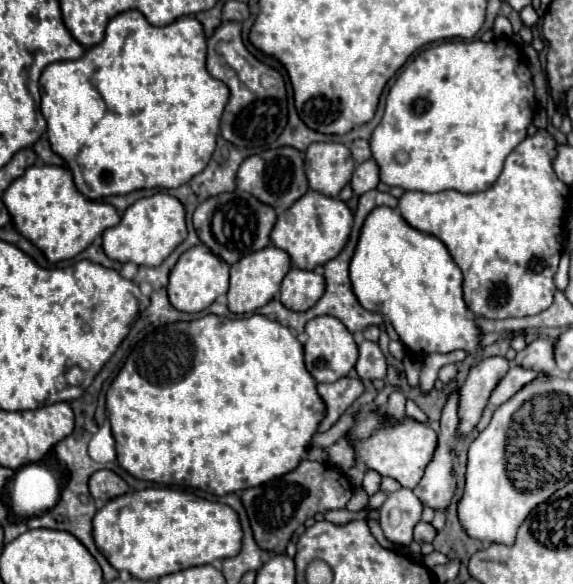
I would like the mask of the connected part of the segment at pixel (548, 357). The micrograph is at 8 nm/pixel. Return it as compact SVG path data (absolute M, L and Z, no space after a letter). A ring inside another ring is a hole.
M536 338L532 344L528 344L522 352L516 354L514 362L524 368L532 370L544 370L544 372L554 372L556 362L554 362L554 338Z

